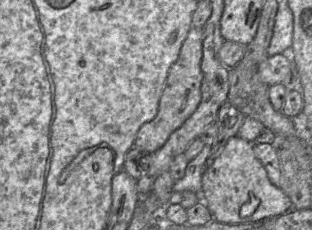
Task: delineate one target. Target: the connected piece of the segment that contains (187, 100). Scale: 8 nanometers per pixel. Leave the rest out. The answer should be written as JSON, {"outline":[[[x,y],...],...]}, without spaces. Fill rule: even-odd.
{"outline":[[[191,28],[182,44],[178,59],[169,69],[156,116],[151,121],[143,124],[137,132],[134,142],[136,148],[144,153],[157,151],[166,143],[169,136],[198,108],[201,101],[203,79],[201,70],[202,55],[203,28]]]}

